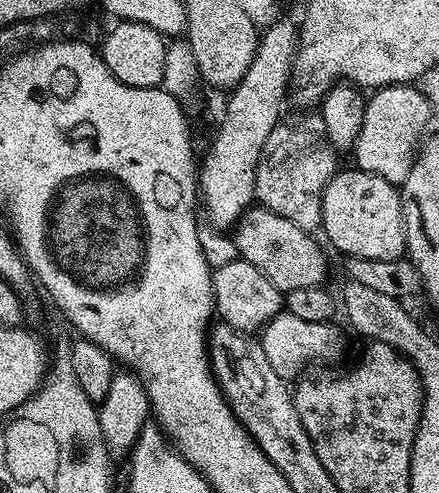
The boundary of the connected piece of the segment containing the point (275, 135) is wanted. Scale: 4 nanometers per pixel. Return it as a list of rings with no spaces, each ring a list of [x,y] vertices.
[[[293,113],[290,117],[282,118],[281,122],[271,129],[271,137],[267,137],[267,145],[263,145],[263,153],[259,157],[259,165],[255,169],[255,189],[253,194],[260,206],[279,213],[279,217],[287,217],[287,221],[295,221],[299,229],[310,233],[321,227],[323,213],[323,193],[333,176],[339,170],[337,158],[339,152],[331,145],[325,132],[325,126],[317,113]]]

